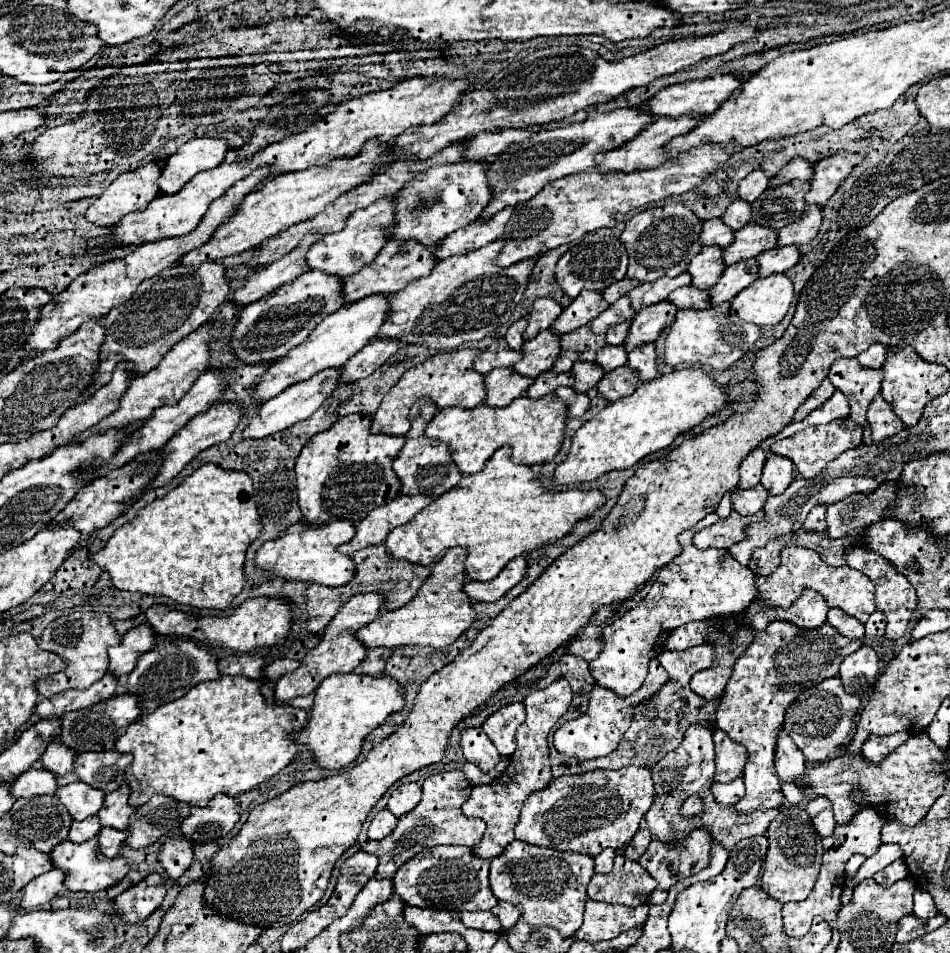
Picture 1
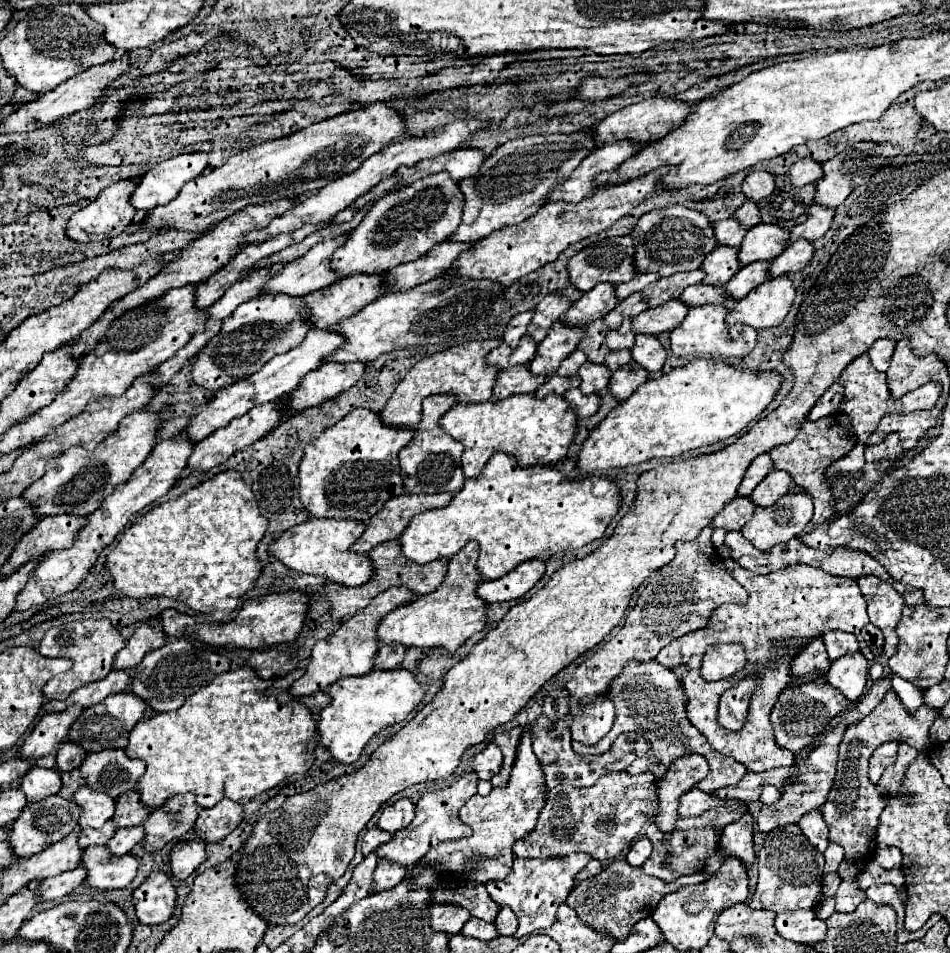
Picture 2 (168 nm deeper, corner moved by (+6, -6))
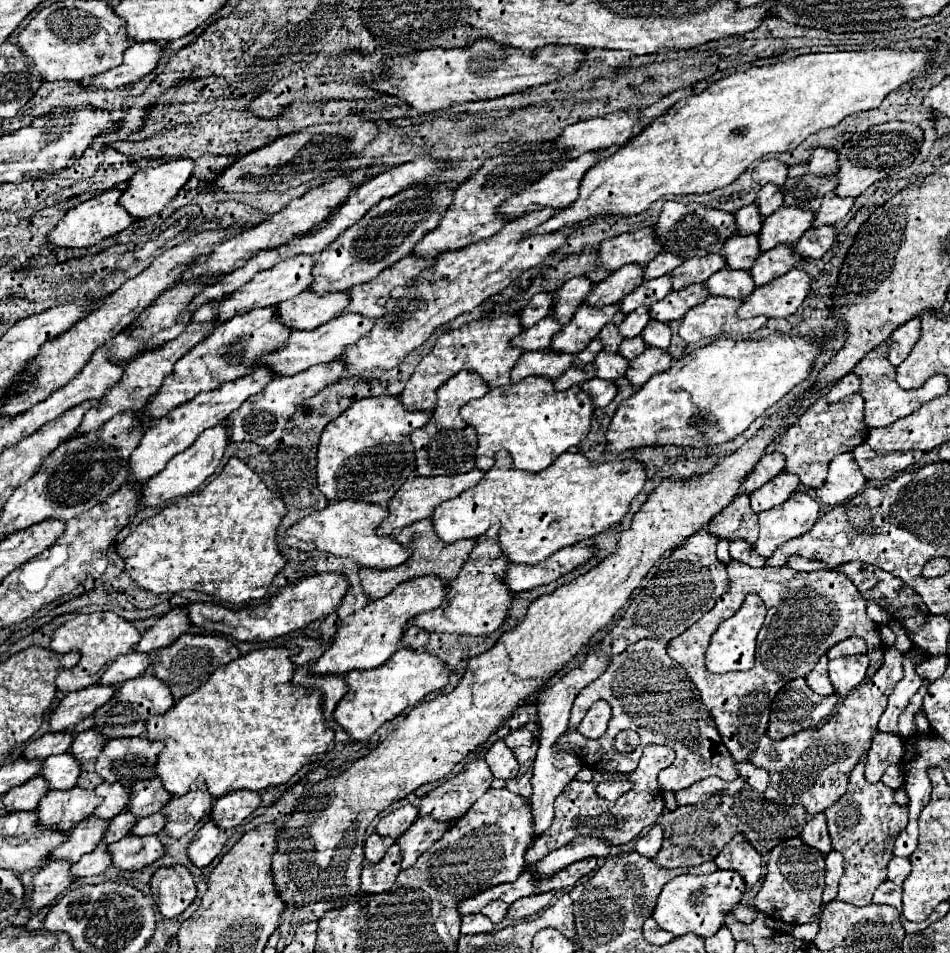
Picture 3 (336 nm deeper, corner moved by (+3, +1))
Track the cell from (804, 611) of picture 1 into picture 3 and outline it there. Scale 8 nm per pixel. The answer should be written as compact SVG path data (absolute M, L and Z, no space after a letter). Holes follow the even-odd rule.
M823 656L821 660L819 660L819 664L813 668L813 672L805 678L807 680L807 684L809 684L809 688L813 690L813 692L817 692L817 694L821 694L821 696L831 696L835 690L833 690L833 686L831 686L831 682L829 682L829 676L827 676L827 656Z

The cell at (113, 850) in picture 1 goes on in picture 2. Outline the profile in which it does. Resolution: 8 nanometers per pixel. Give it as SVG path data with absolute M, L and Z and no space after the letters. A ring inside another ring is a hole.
M124 827L116 831L116 835L106 845L106 849L112 855L124 855L130 853L130 849L140 841L142 841L142 827Z

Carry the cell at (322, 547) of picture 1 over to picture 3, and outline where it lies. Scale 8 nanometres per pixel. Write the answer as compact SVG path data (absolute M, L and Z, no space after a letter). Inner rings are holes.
M361 500L331 502L325 510L309 514L287 530L285 542L299 550L325 550L341 558L353 558L367 568L395 568L409 560L411 550L401 546L393 536L375 534L381 520L387 518L387 508L381 504L367 504Z

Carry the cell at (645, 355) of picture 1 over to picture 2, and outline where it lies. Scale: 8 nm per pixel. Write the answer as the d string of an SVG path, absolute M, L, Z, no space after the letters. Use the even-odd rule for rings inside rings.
M636 335L636 343L630 349L630 353L632 361L636 361L640 367L646 367L648 373L658 373L666 359L664 347L652 335Z

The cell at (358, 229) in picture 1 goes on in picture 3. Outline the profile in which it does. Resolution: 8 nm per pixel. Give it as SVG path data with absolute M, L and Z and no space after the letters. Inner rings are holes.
M299 254L299 256L293 256L293 258L287 258L287 260L279 262L277 266L273 266L273 268L269 268L269 270L263 270L263 272L255 274L251 282L247 282L243 288L237 288L231 296L227 296L225 302L219 304L215 328L217 328L217 324L223 324L223 322L231 320L231 316L249 312L249 310L253 310L253 308L277 306L279 302L283 302L283 300L287 300L287 298L293 298L293 296L297 296L299 292L307 290L307 288L311 286L311 282L313 282L311 270L313 270L313 258L307 256L307 254Z

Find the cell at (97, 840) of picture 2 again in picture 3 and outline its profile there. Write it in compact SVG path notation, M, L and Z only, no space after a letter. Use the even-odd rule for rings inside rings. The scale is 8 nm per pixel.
M123 810L119 816L115 816L115 818L109 822L109 828L107 828L107 832L105 832L103 842L105 842L105 844L119 842L123 836L131 834L131 830L133 830L135 822L137 822L137 818L135 818L135 816L131 816L131 812L129 812L129 810Z

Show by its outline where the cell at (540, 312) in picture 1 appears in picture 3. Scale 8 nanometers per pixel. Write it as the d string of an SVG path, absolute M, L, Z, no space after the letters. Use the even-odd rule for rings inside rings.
M579 276L579 278L571 278L569 282L563 284L563 288L559 288L555 292L555 306L553 306L553 316L559 320L559 324L569 324L571 316L575 314L575 310L583 304L585 296L591 292L593 282L587 276Z

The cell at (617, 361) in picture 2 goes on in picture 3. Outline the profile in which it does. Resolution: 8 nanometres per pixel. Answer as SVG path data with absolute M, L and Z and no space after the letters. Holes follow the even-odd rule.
M635 336L635 338L625 338L625 342L621 344L619 354L621 354L621 356L625 356L627 360L633 360L633 358L637 358L637 356L639 356L645 348L647 348L647 346L643 344L643 338L641 338L641 336Z

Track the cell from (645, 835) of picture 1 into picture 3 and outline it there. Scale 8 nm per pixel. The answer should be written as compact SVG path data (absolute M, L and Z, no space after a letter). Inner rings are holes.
M655 824L645 836L641 836L635 844L635 850L647 858L655 858L659 848L661 848L661 842L663 842L663 828L659 824Z

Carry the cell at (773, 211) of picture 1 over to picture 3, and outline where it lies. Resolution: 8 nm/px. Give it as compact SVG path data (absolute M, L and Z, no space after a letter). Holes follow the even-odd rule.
M807 174L807 176L799 176L799 178L789 178L783 184L785 206L819 210L823 196L827 192L833 192L835 184L837 184L835 174L831 174L831 176L811 176L811 174Z

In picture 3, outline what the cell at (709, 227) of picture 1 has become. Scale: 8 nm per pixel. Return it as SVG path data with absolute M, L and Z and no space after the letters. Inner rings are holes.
M751 204L751 206L743 206L737 214L737 232L739 234L759 234L759 228L763 224L763 216L759 214L759 208L757 204Z

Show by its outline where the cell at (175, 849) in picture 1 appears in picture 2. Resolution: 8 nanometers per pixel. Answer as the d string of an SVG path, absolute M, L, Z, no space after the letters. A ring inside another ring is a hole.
M178 841L170 851L170 873L176 879L186 879L204 861L206 851L198 841Z

